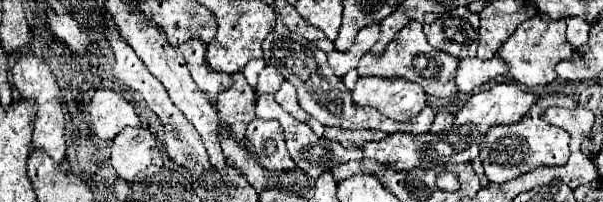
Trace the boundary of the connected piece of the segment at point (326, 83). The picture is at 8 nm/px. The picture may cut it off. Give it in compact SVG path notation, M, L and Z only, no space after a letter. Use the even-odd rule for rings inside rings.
M277 16L277 24L273 32L267 36L269 40L263 46L263 60L279 70L279 74L289 80L295 90L297 90L297 100L299 106L311 114L315 120L319 120L323 126L337 126L337 128L373 128L373 130L383 130L383 132L409 132L409 134L425 134L429 132L435 112L431 106L425 106L421 114L417 114L409 122L393 122L391 118L385 118L373 108L361 108L351 100L349 90L345 88L343 80L337 78L329 64L327 64L327 54L321 52L313 42L305 40L299 34L289 32L289 28L283 24L281 16Z

